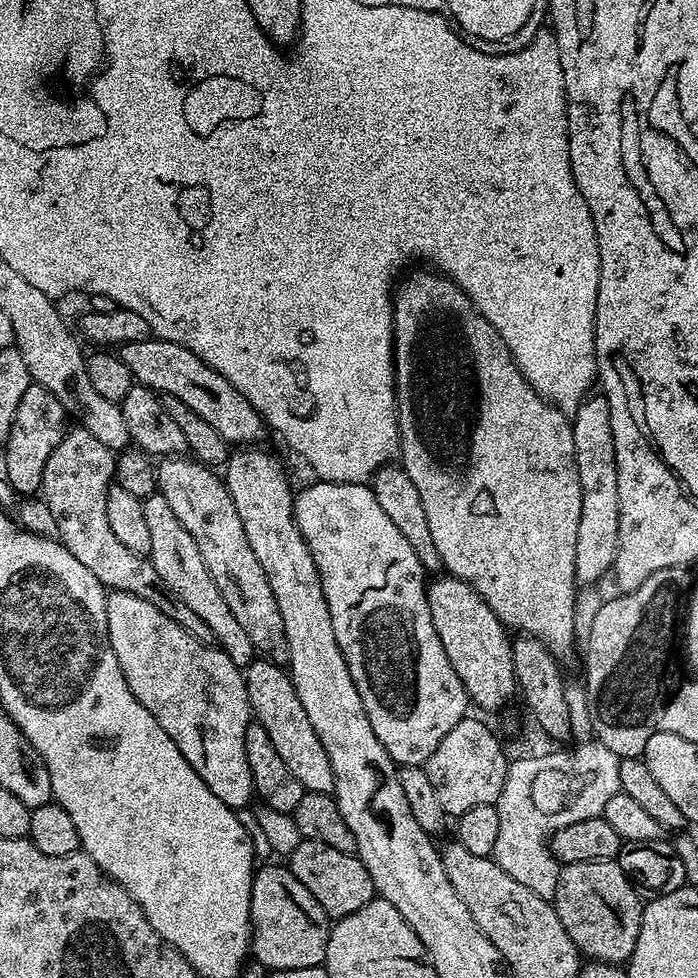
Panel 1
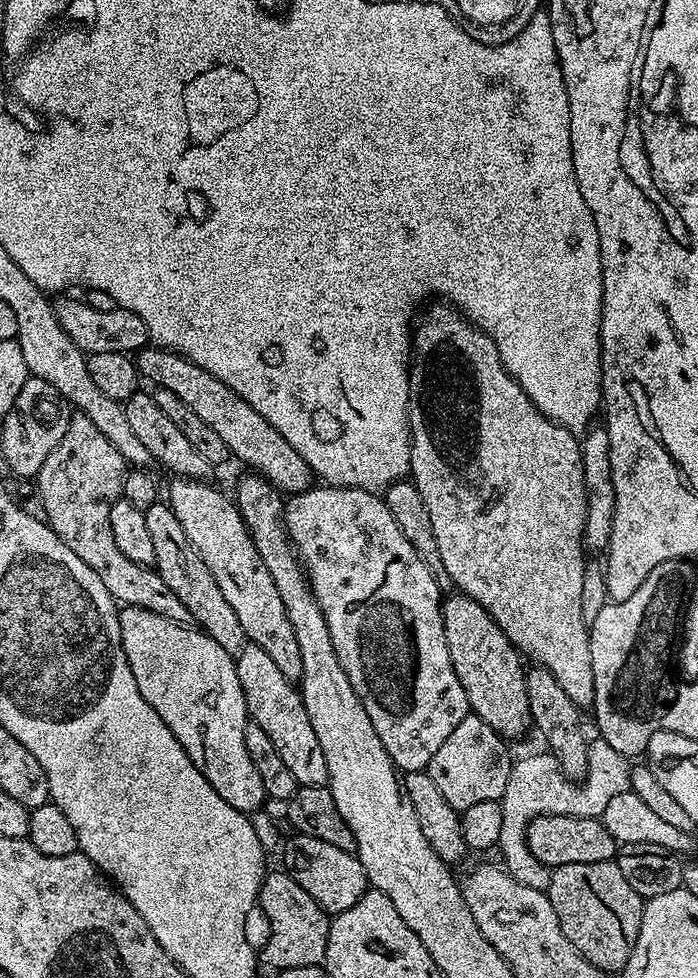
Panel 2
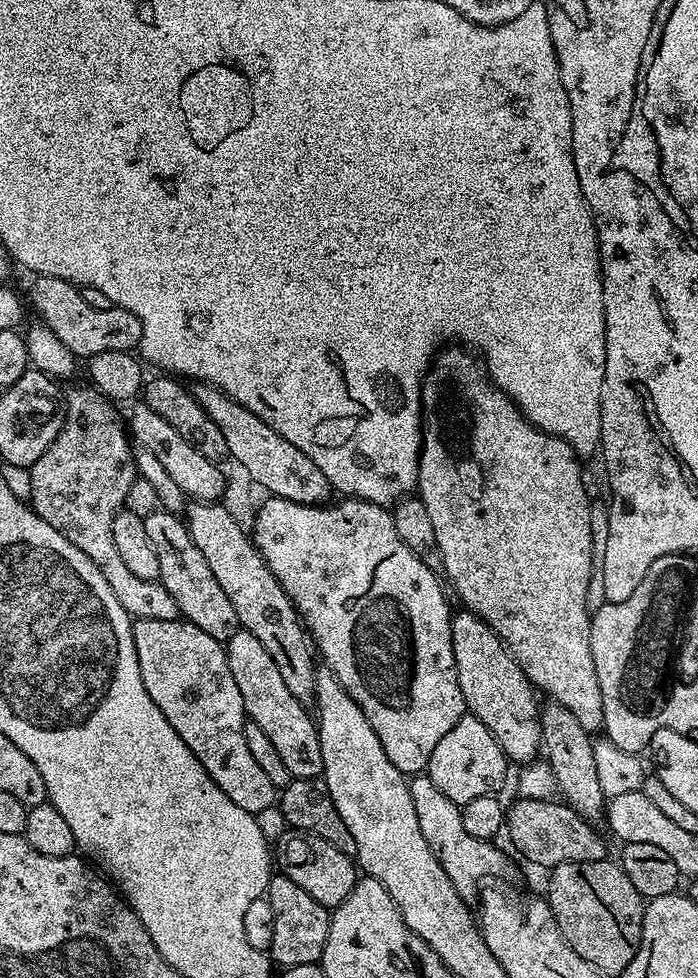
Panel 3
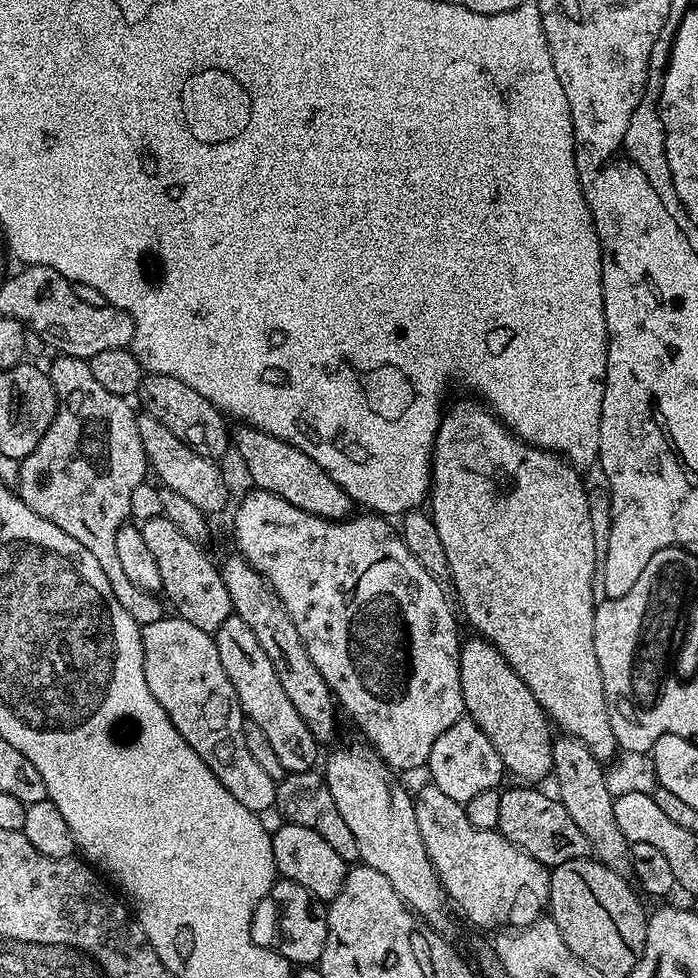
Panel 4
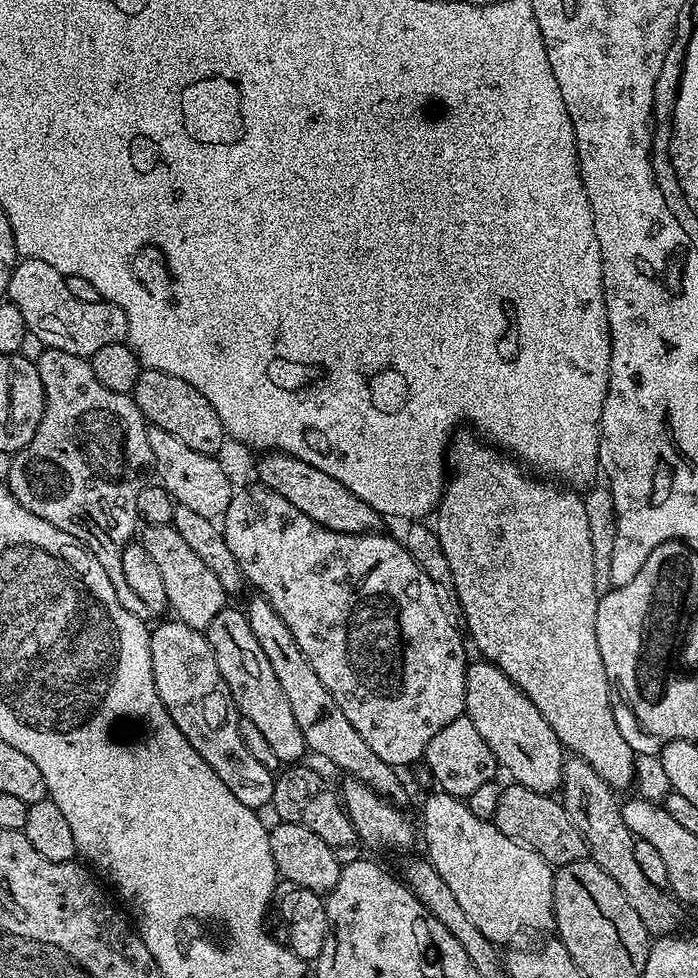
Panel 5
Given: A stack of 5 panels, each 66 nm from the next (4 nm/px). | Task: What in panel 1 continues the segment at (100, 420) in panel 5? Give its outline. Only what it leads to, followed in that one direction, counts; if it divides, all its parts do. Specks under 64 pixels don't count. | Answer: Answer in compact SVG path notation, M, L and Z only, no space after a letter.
M73 428L73 432L71 429L65 434L50 454L40 483L42 499L46 506L50 506L60 543L78 558L78 562L82 562L82 566L86 566L86 570L90 570L90 574L94 574L94 578L98 578L106 590L134 594L134 598L142 598L142 602L151 602L166 614L166 618L174 618L174 622L194 638L211 641L206 622L202 622L202 618L198 618L198 614L194 614L194 610L190 610L190 606L166 586L158 570L154 570L151 559L134 554L134 550L126 550L126 546L118 542L114 530L110 530L110 521L106 518L106 494L114 483L116 456L85 428Z

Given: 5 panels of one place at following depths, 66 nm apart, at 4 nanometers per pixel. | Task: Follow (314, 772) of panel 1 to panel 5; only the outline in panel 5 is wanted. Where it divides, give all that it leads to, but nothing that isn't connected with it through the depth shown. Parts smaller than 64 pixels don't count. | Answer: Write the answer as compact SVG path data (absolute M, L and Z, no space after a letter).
M225 606L214 622L206 629L210 642L210 650L214 650L214 662L218 662L218 674L229 687L232 701L236 704L239 715L245 720L254 722L259 732L266 737L266 743L278 754L281 765L292 766L306 756L302 729L294 722L294 713L290 710L290 701L282 691L274 670L266 654L262 654L262 646L258 646L258 638L254 638L254 630L250 630L250 622L243 611L232 606Z

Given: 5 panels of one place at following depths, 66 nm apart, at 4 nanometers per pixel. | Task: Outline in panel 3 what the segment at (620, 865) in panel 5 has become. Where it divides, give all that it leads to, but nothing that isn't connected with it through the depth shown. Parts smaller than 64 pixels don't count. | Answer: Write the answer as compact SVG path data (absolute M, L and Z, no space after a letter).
M548 702L540 710L540 743L543 759L550 766L555 787L563 803L589 822L600 820L605 811L606 797L598 782L598 762L594 762L593 737L574 718L574 714L570 714L570 710L566 710L561 704Z

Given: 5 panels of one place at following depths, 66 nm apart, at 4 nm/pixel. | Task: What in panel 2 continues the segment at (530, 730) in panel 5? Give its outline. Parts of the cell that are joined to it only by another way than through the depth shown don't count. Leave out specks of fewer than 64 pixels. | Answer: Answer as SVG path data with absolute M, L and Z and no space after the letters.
M463 594L455 595L443 601L442 622L450 662L466 690L471 715L482 718L499 736L520 736L532 724L530 702L526 702L525 661L478 602Z

